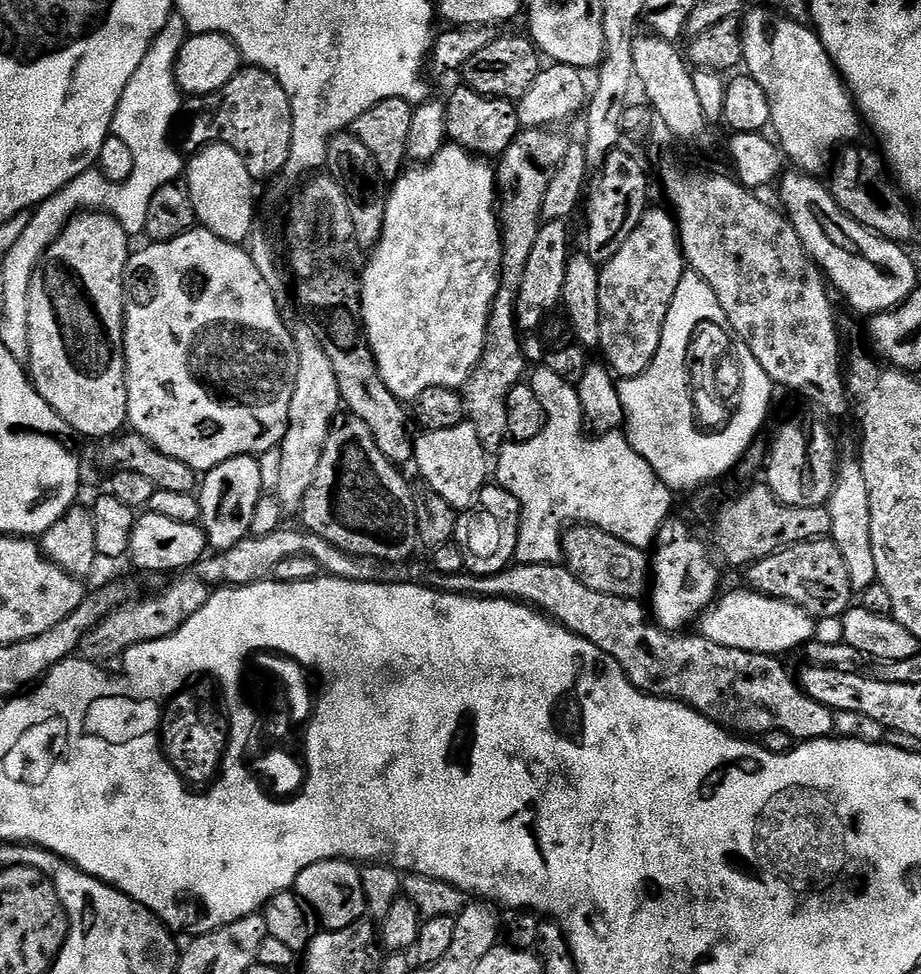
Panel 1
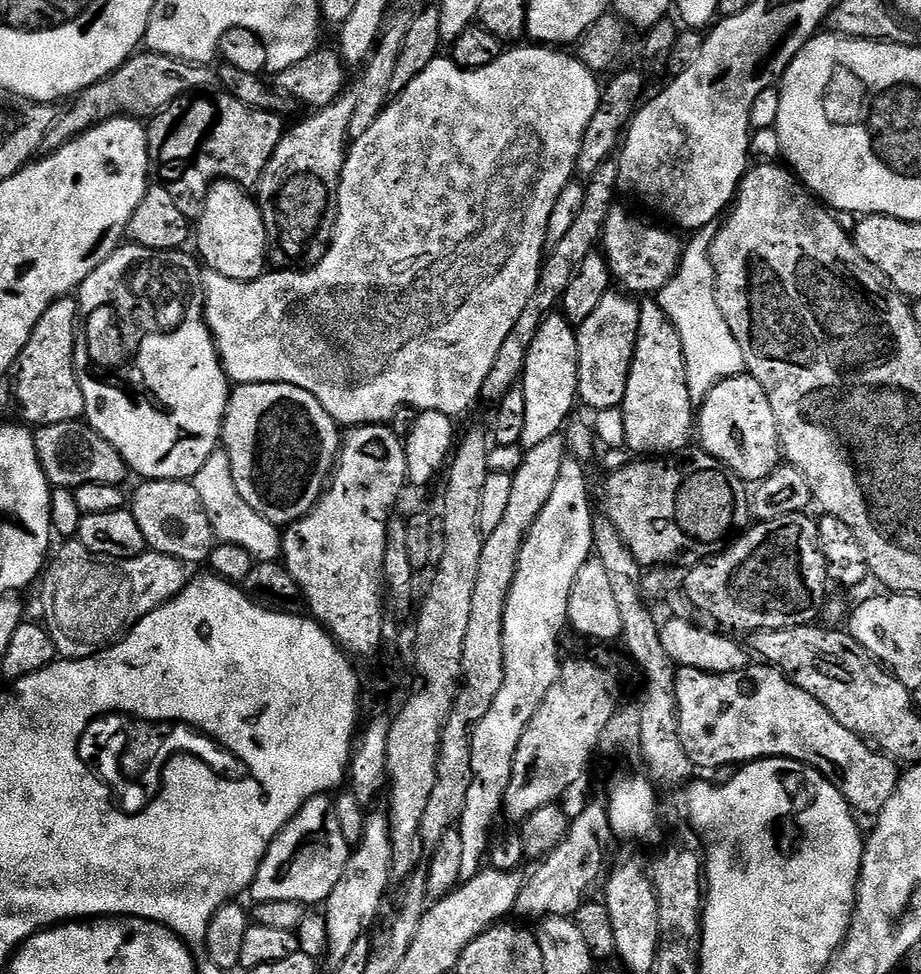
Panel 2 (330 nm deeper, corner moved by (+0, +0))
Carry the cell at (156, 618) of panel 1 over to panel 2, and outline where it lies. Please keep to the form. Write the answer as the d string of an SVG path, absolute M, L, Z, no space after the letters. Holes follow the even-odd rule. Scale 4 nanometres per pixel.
M68 542L60 553L51 557L42 576L44 589L40 592L40 604L44 607L42 624L52 636L57 653L65 660L81 660L113 648L119 640L124 639L132 629L154 610L168 604L188 585L189 569L180 560L166 554L146 550L141 556L125 560L106 560L95 556L86 546L79 542Z

